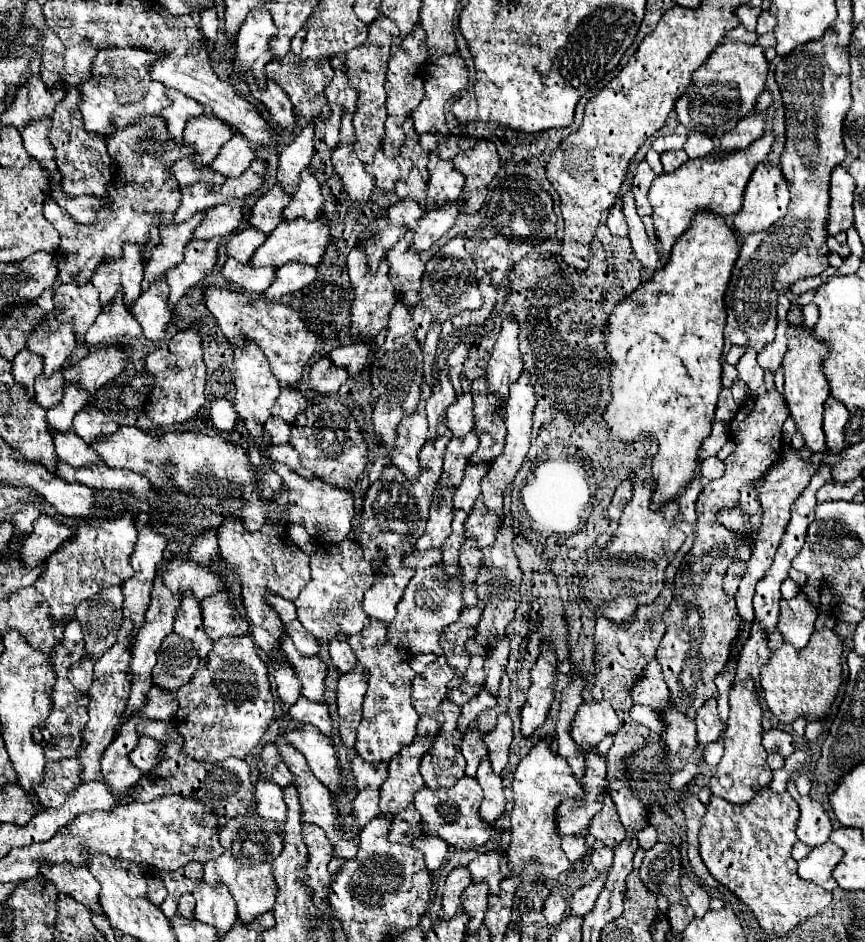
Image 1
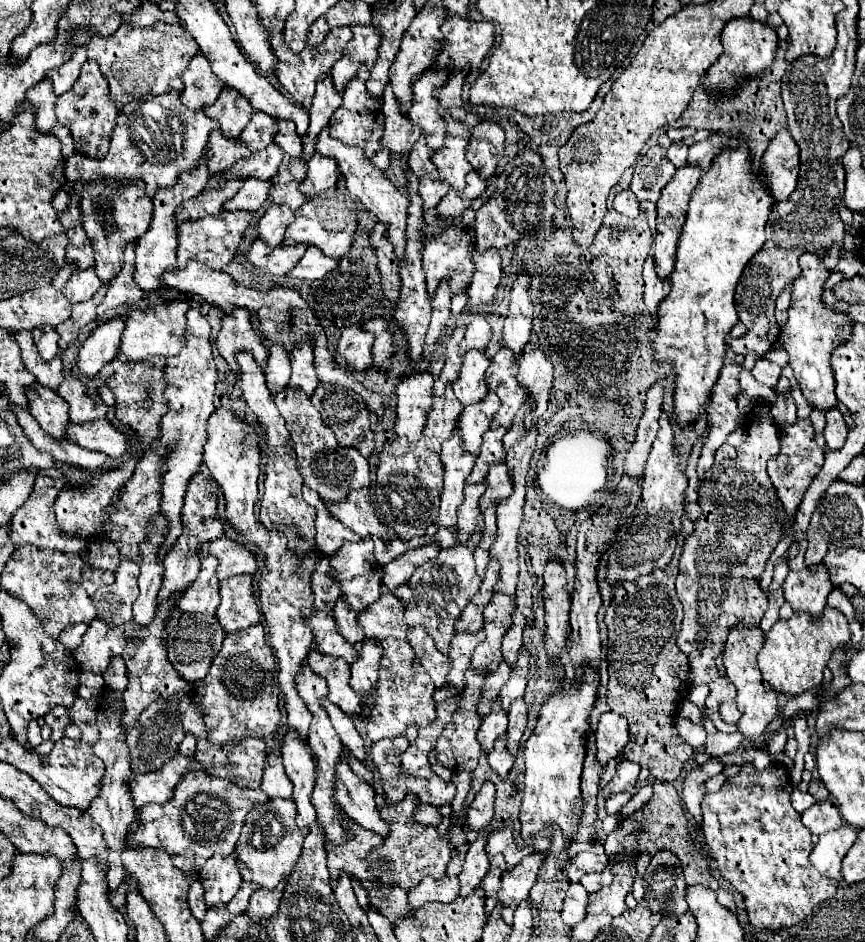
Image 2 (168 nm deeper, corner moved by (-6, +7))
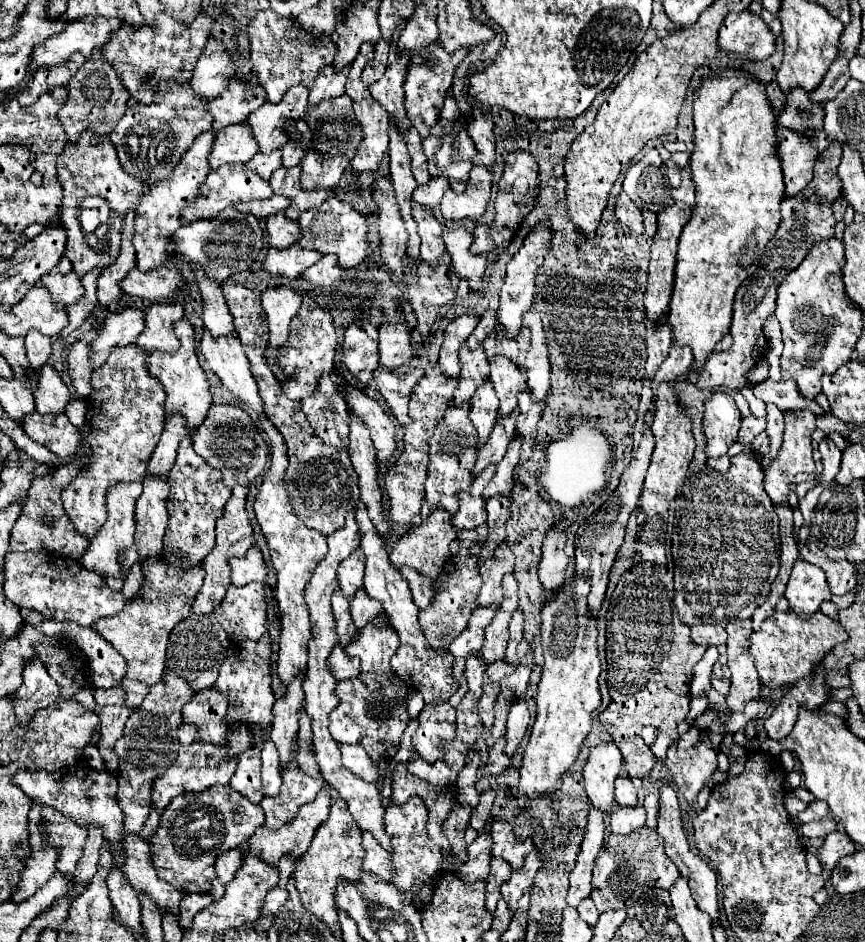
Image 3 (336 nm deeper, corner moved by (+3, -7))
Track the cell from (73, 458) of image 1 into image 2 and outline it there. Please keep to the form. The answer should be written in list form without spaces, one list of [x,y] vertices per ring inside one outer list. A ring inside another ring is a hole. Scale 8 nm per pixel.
[[[31,384],[25,388],[25,396],[29,400],[29,412],[39,422],[39,426],[53,438],[63,440],[65,428],[69,424],[69,408],[65,400],[57,396],[53,390],[43,388],[41,384]]]

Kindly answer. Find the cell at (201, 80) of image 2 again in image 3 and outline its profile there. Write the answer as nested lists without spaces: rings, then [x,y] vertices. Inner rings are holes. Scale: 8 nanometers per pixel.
[[[210,38],[202,56],[198,58],[190,86],[204,102],[210,102],[212,98],[218,98],[226,90],[228,78],[234,72],[236,64],[230,58],[228,50],[224,48],[222,40]]]

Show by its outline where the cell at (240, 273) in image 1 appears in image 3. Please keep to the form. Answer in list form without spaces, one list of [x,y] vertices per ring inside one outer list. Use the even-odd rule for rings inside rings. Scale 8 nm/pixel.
[[[292,244],[284,250],[276,250],[276,248],[270,248],[264,262],[262,262],[262,268],[272,274],[272,276],[282,276],[282,278],[288,278],[288,280],[294,280],[298,278],[308,266],[316,264],[318,260],[322,258],[320,252],[316,250],[306,250],[302,248],[300,244]]]

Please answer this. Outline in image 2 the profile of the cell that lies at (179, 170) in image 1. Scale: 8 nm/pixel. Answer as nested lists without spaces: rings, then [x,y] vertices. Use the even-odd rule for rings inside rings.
[[[219,130],[211,132],[209,144],[207,144],[207,148],[213,152],[213,156],[209,158],[209,172],[211,174],[225,172],[235,164],[237,158],[251,154],[251,150],[247,146],[241,146],[237,142],[239,142],[239,138],[227,138]]]

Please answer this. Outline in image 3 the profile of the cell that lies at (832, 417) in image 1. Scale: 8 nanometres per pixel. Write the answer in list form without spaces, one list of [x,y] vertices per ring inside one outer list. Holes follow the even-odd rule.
[[[828,436],[818,444],[818,450],[820,450],[820,454],[822,454],[822,468],[824,468],[824,472],[820,474],[818,482],[830,484],[830,482],[834,480],[834,476],[838,474],[838,470],[840,470],[842,452],[836,448],[836,444],[834,444]]]

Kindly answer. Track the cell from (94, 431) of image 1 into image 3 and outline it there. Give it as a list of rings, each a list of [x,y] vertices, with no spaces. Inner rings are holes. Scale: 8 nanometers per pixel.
[[[44,366],[40,370],[40,388],[34,392],[36,410],[40,414],[64,414],[72,394],[68,386],[62,382],[60,374],[52,366]]]

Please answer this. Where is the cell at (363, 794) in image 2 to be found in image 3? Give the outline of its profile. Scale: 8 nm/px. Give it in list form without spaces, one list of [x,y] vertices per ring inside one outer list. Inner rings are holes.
[[[362,832],[362,846],[364,846],[364,852],[366,852],[364,870],[374,872],[384,882],[390,882],[392,880],[390,852],[384,850],[380,846],[380,842],[376,842],[376,838],[372,838],[372,834],[364,834],[364,832]]]

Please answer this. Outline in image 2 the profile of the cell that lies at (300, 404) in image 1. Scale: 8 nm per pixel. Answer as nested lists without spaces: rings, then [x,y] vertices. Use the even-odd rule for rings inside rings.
[[[297,342],[293,350],[289,352],[289,362],[291,362],[291,378],[289,386],[291,388],[301,388],[309,396],[315,392],[319,386],[319,378],[313,368],[313,344],[311,342]]]

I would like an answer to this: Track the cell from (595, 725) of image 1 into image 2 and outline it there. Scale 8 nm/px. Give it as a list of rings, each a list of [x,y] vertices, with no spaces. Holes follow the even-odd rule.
[[[605,712],[601,716],[597,732],[595,732],[599,764],[605,766],[609,760],[621,756],[627,742],[629,742],[627,720],[623,716],[617,716],[615,712]]]

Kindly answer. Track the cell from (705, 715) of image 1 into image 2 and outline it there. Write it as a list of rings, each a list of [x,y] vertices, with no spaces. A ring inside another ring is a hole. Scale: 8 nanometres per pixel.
[[[735,700],[723,702],[721,708],[719,708],[719,714],[721,714],[721,718],[723,718],[725,722],[729,722],[729,724],[735,724],[735,722],[741,718],[741,712],[739,712]]]

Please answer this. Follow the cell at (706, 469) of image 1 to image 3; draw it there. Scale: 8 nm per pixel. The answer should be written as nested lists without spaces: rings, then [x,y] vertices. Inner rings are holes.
[[[726,454],[718,458],[708,458],[706,466],[709,470],[726,472],[730,467],[730,458]]]

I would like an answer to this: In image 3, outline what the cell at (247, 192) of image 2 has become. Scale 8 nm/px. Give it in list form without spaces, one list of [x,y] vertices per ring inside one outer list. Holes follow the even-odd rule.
[[[272,196],[268,200],[250,200],[250,202],[240,202],[234,208],[240,210],[242,214],[254,214],[256,218],[266,218],[270,214],[276,214],[278,210],[284,210],[290,204],[288,198],[284,196]]]

